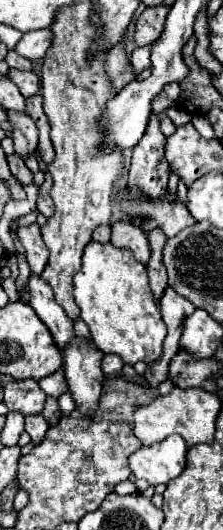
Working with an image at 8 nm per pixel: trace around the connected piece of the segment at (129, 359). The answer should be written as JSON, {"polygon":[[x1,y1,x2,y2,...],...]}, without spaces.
{"polygon":[[89,242,83,254,83,266,73,278,73,288,81,318,89,326,95,346,103,354,117,354,125,364,135,364,139,360,151,364,161,356,167,326,163,324,149,288,147,268,135,260,131,250]]}

